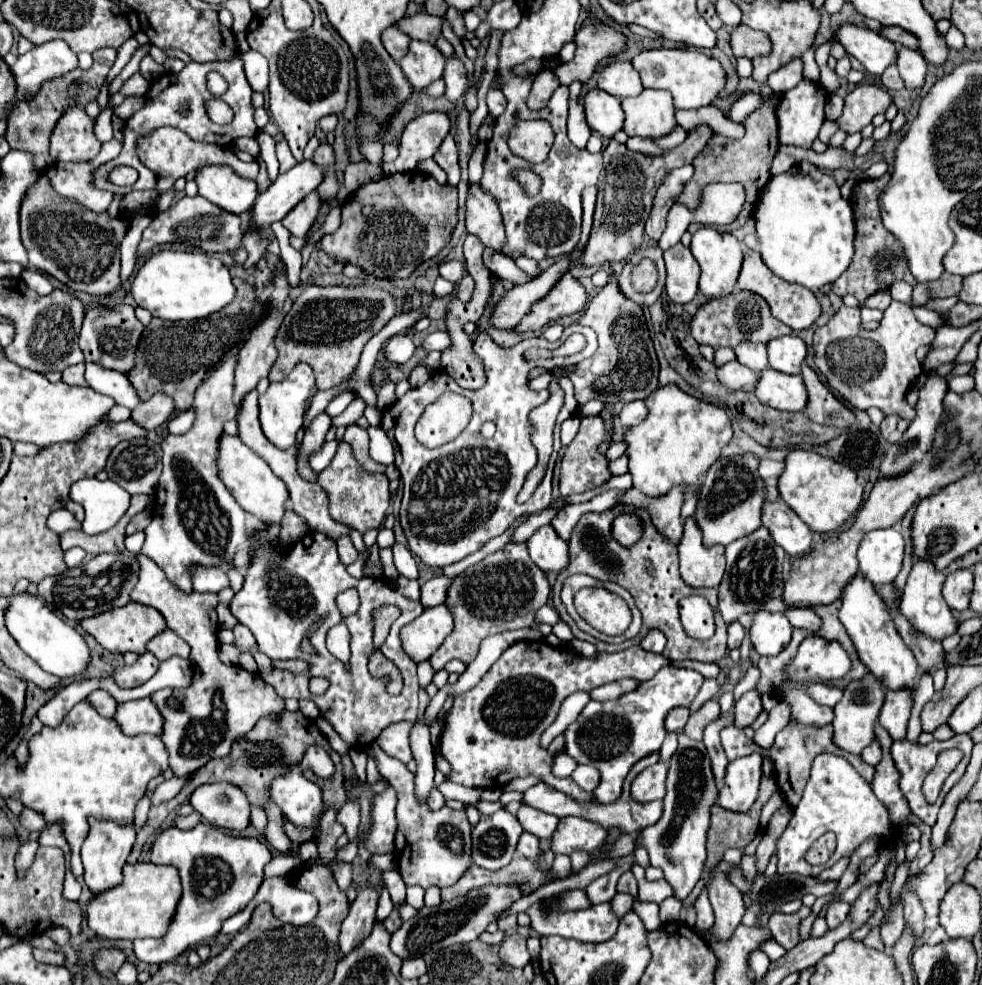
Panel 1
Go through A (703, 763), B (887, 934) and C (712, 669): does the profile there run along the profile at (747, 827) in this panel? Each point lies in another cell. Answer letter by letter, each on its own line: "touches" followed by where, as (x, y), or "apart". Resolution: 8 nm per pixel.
A: touches (706, 839)
B: apart
C: apart

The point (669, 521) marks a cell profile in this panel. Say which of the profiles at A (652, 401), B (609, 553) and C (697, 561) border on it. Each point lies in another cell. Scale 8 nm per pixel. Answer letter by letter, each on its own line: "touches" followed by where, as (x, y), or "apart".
A: touches (663, 492)
B: touches (651, 520)
C: touches (681, 534)

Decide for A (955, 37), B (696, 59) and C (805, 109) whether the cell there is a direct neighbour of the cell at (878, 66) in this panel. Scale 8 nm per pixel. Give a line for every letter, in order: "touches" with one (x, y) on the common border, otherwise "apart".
A: apart
B: apart
C: apart

